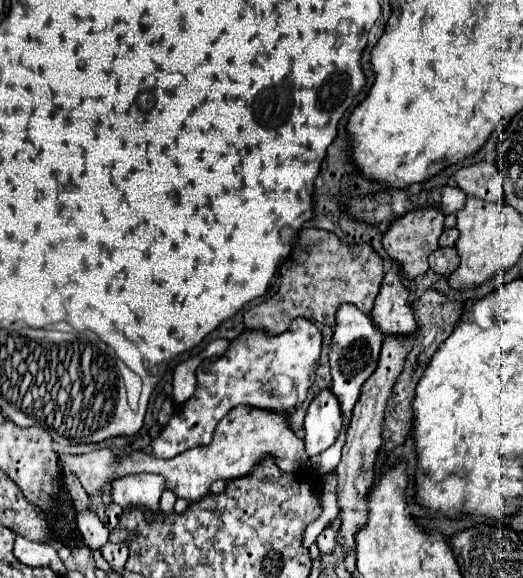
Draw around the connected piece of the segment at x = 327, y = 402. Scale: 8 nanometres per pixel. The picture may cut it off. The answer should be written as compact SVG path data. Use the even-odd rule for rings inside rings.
M321 390L311 402L305 416L305 452L307 456L321 454L337 440L341 430L341 410L333 392Z

